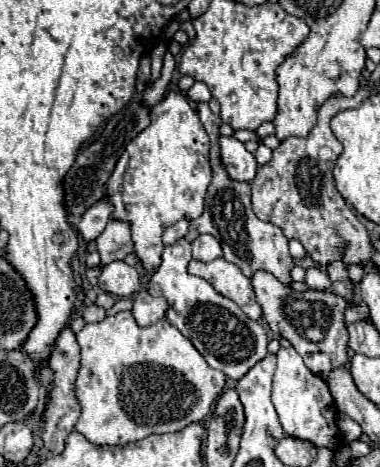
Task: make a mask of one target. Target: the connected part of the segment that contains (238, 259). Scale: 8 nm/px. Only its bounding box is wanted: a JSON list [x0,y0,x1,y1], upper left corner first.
[186,103,294,287]

